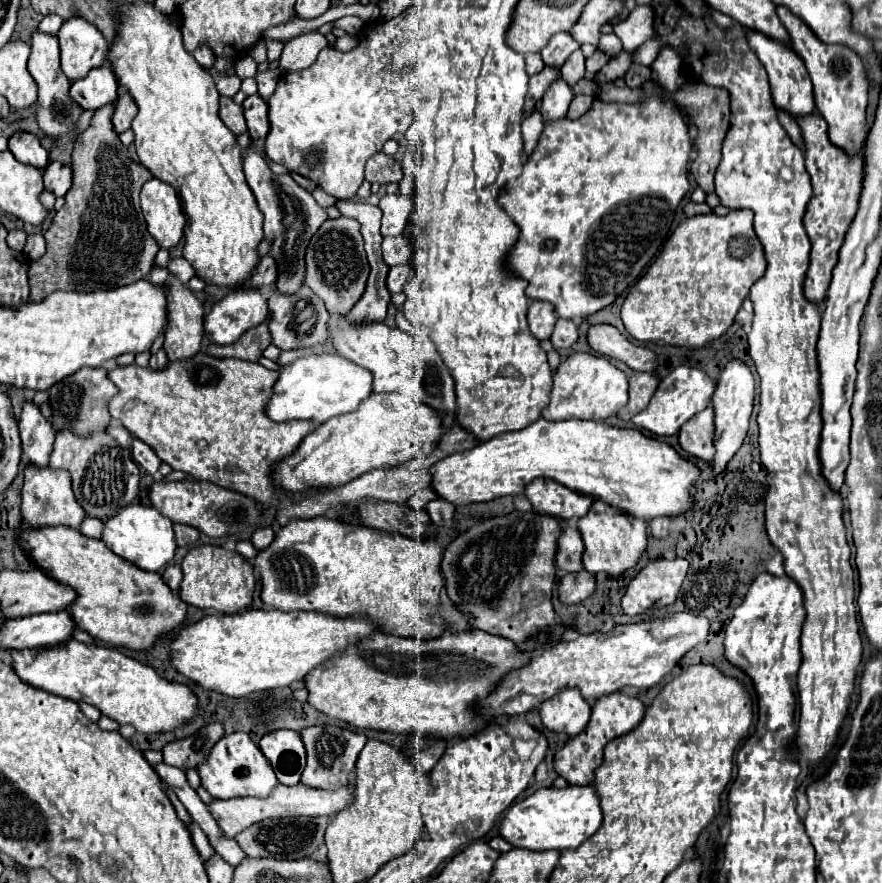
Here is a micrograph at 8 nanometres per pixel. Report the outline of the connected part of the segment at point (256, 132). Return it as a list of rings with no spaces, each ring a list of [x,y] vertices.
[[[254,94],[254,96],[248,96],[242,104],[244,108],[244,118],[246,118],[246,124],[248,124],[248,134],[254,138],[254,140],[260,140],[260,138],[266,138],[268,136],[268,104],[262,100],[260,94]]]

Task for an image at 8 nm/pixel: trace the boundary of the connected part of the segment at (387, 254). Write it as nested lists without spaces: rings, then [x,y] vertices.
[[[404,236],[400,238],[384,238],[382,240],[382,252],[384,252],[384,262],[388,266],[398,266],[398,264],[408,264],[410,260],[410,246]]]

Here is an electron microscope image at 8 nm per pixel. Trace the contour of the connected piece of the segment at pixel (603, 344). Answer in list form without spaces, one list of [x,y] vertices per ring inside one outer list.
[[[594,324],[588,330],[588,344],[598,354],[616,358],[638,372],[656,370],[656,354],[650,348],[636,346],[612,324]]]

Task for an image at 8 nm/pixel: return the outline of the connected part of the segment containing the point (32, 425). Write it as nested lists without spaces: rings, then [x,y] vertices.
[[[32,402],[24,404],[18,428],[22,438],[22,452],[30,458],[32,466],[48,466],[56,432]]]

